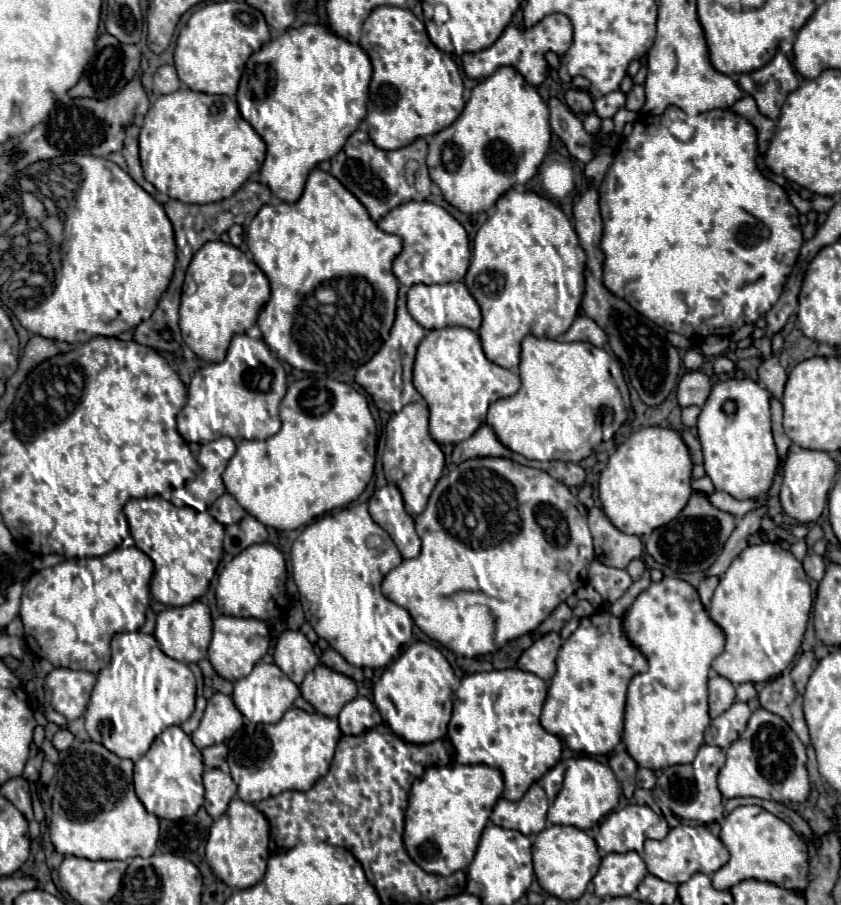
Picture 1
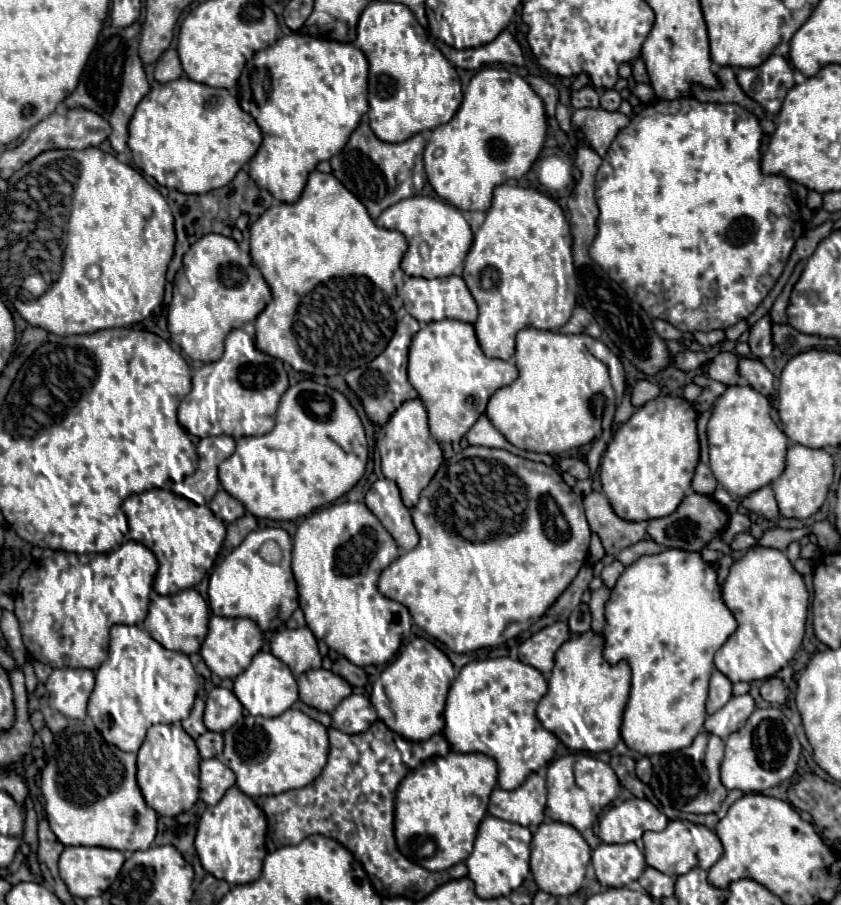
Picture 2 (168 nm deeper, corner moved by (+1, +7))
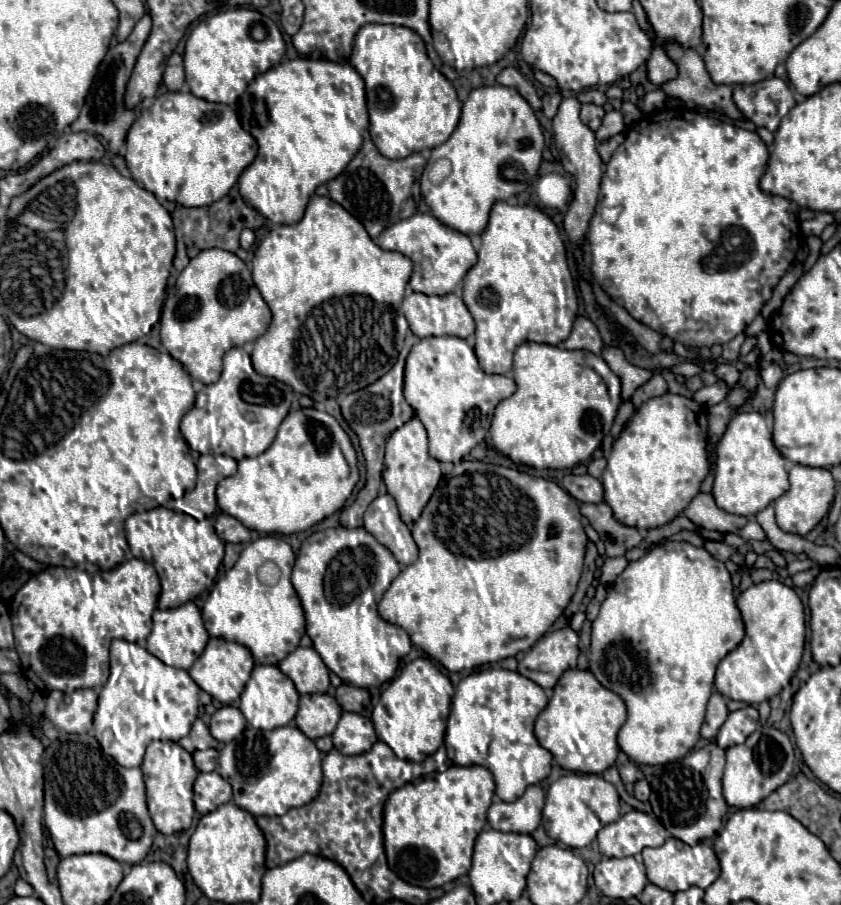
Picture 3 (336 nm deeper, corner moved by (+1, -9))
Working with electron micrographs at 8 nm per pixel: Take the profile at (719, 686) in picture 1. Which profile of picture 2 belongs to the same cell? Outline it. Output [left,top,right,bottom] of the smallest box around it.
[707,670,731,714]

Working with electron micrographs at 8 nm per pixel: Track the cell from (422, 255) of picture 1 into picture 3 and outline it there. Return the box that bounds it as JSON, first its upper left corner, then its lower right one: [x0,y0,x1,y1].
[381,214,477,294]

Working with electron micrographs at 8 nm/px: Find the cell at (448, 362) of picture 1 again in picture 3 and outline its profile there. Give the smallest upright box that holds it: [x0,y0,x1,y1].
[405,336,515,462]

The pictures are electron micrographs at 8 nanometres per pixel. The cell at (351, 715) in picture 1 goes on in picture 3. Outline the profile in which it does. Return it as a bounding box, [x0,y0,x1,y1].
[333,712,377,754]

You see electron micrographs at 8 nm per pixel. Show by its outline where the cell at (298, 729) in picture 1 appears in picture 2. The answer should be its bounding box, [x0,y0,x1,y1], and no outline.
[223,708,327,798]

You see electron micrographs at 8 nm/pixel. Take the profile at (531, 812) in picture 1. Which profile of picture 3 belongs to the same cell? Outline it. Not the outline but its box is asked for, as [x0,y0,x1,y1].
[487,786,545,834]

